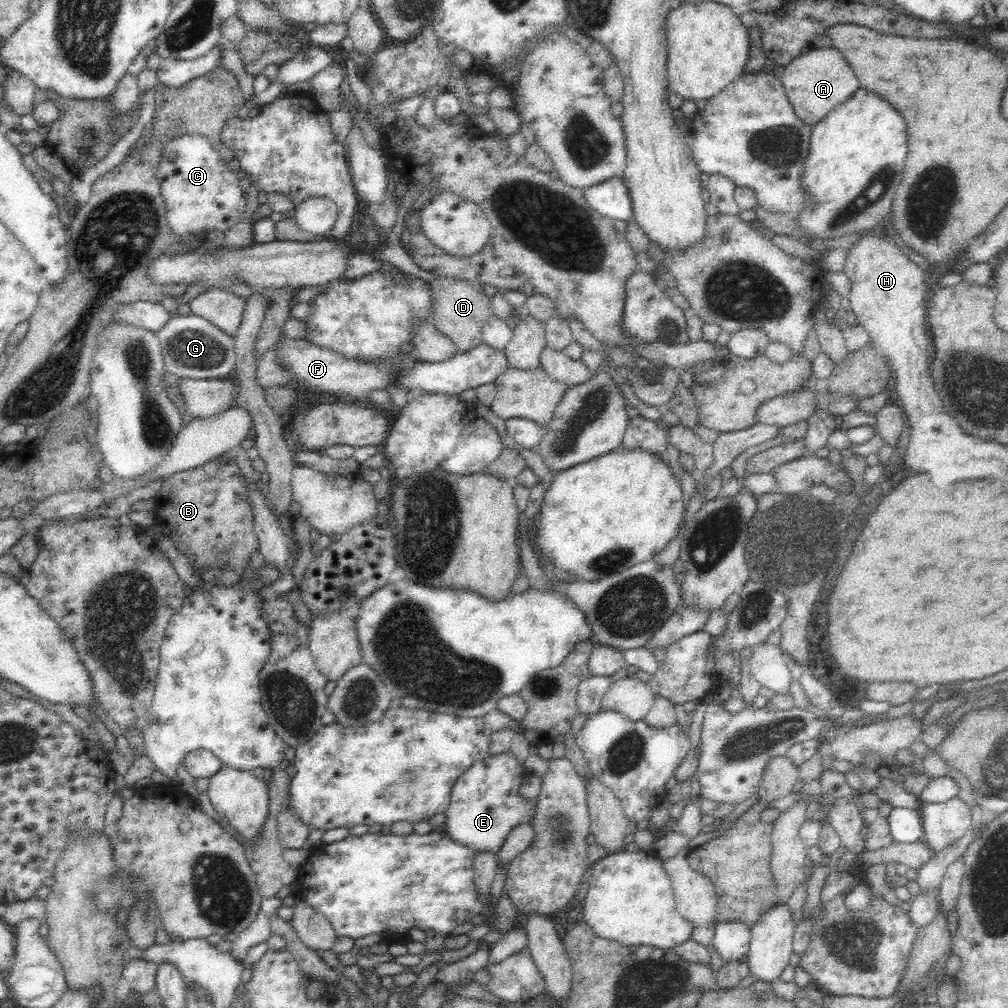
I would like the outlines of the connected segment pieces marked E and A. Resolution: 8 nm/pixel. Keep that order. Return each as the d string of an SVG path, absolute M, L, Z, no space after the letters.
M511 752L498 754L498 756L488 755L482 761L476 761L456 780L455 786L452 788L450 806L446 810L446 823L441 827L441 830L452 840L466 845L475 852L478 852L478 850L498 852L500 846L504 844L508 832L518 824L530 824L529 821L535 814L536 799L532 802L525 802L518 795L520 784L526 776L529 776L529 774L526 774L526 770L516 761Z
M824 47L805 52L794 58L778 70L782 87L792 103L796 117L808 125L814 126L831 110L846 102L861 86L844 56L836 48Z

